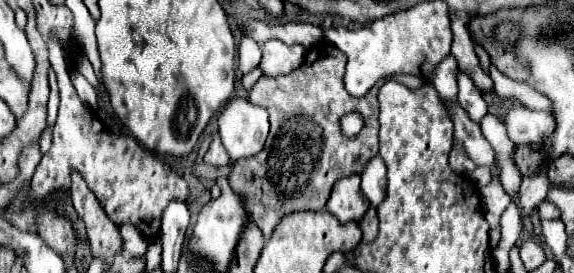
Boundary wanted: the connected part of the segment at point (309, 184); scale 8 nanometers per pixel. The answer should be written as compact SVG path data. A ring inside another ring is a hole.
M321 42L317 44L317 48L311 48L307 52L301 68L285 76L273 76L273 78L263 76L255 82L255 86L249 92L249 100L257 106L263 106L269 112L269 122L271 122L271 130L267 136L267 144L263 146L263 152L259 152L259 156L251 156L251 160L245 160L247 180L241 178L241 182L247 182L247 190L243 190L243 194L247 194L247 210L253 216L253 220L259 224L265 240L271 236L281 216L289 212L299 212L299 210L323 210L329 200L329 192L333 184L343 176L361 174L365 164L379 152L379 138L377 138L379 106L377 106L377 91L375 90L382 86L382 80L375 84L367 96L353 98L343 88L345 62L347 58L339 48L335 48L329 42ZM347 112L359 112L365 120L365 126L363 126L361 136L351 138L351 140L347 140L345 136L345 172L343 172L343 160L339 156L339 148L343 144L343 132L339 128L339 120Z

